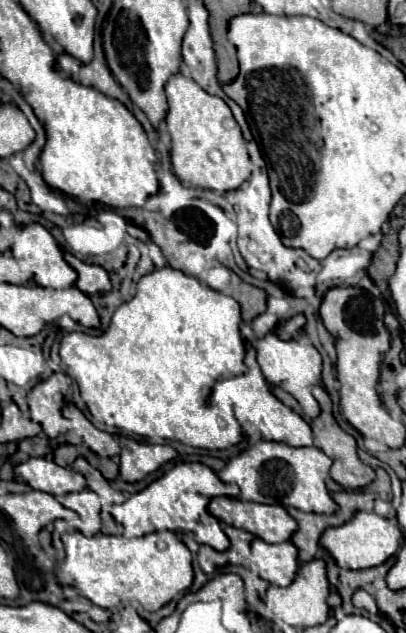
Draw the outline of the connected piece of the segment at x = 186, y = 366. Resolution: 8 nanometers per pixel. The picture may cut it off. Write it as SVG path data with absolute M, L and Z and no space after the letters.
M164 266L146 274L138 282L138 292L114 312L110 326L100 336L68 332L60 342L60 358L70 366L94 420L122 428L132 436L148 440L178 440L182 444L206 450L222 450L238 444L246 436L236 420L232 402L214 404L210 400L216 382L246 374L246 346L240 336L240 304L222 292L210 290L196 278Z

